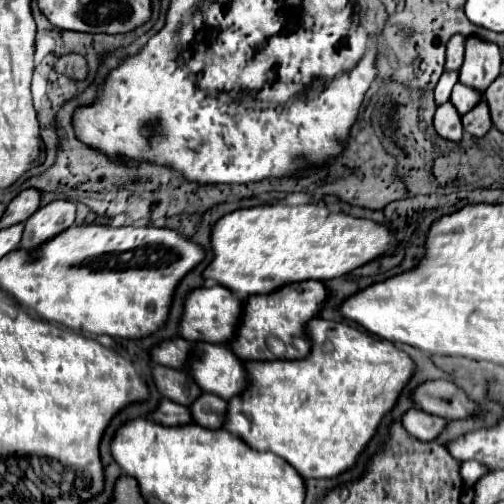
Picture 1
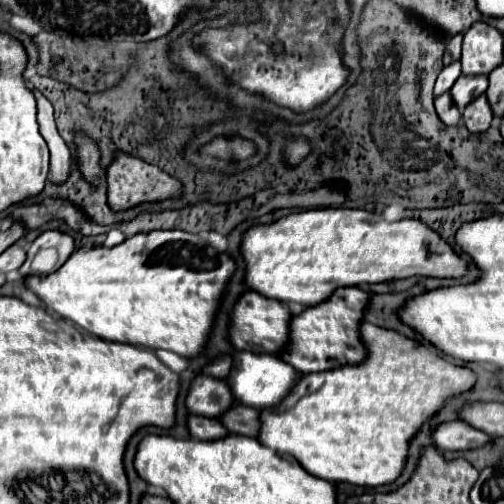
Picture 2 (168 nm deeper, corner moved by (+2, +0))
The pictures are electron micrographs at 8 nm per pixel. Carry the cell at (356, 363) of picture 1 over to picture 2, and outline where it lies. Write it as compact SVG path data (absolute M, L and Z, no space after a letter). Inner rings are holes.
M369 322L359 324L359 338L367 352L365 360L301 376L277 406L259 410L261 426L257 440L279 454L293 456L317 478L357 486L381 486L393 482L401 474L407 442L419 430L423 420L433 416L443 406L445 398L469 390L475 384L475 374L469 368L453 366L435 348L427 350L403 334Z

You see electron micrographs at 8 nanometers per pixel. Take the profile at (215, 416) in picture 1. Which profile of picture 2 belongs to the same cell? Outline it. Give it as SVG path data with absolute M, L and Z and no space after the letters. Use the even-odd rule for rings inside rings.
M233 404L229 410L225 410L225 414L221 414L221 418L217 418L223 428L229 434L241 434L241 436L257 436L257 428L259 428L259 410L257 408L249 408L243 404Z

